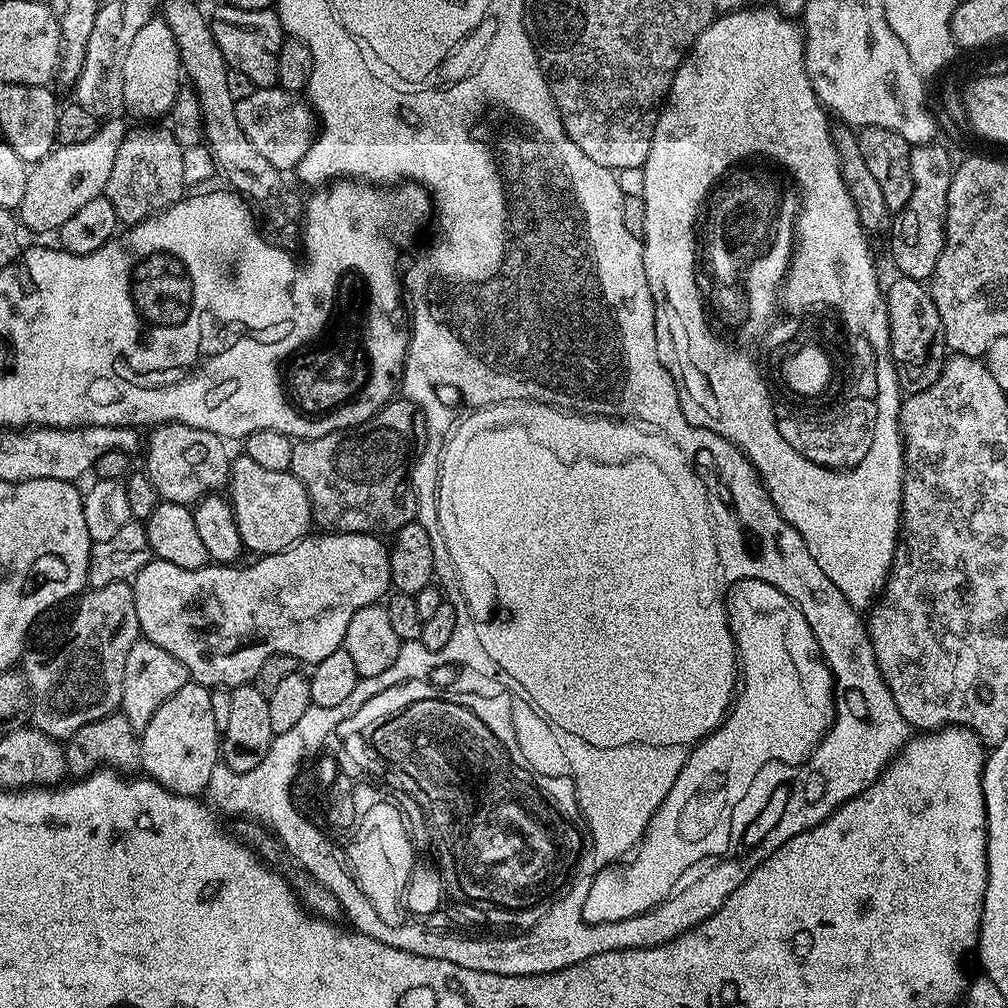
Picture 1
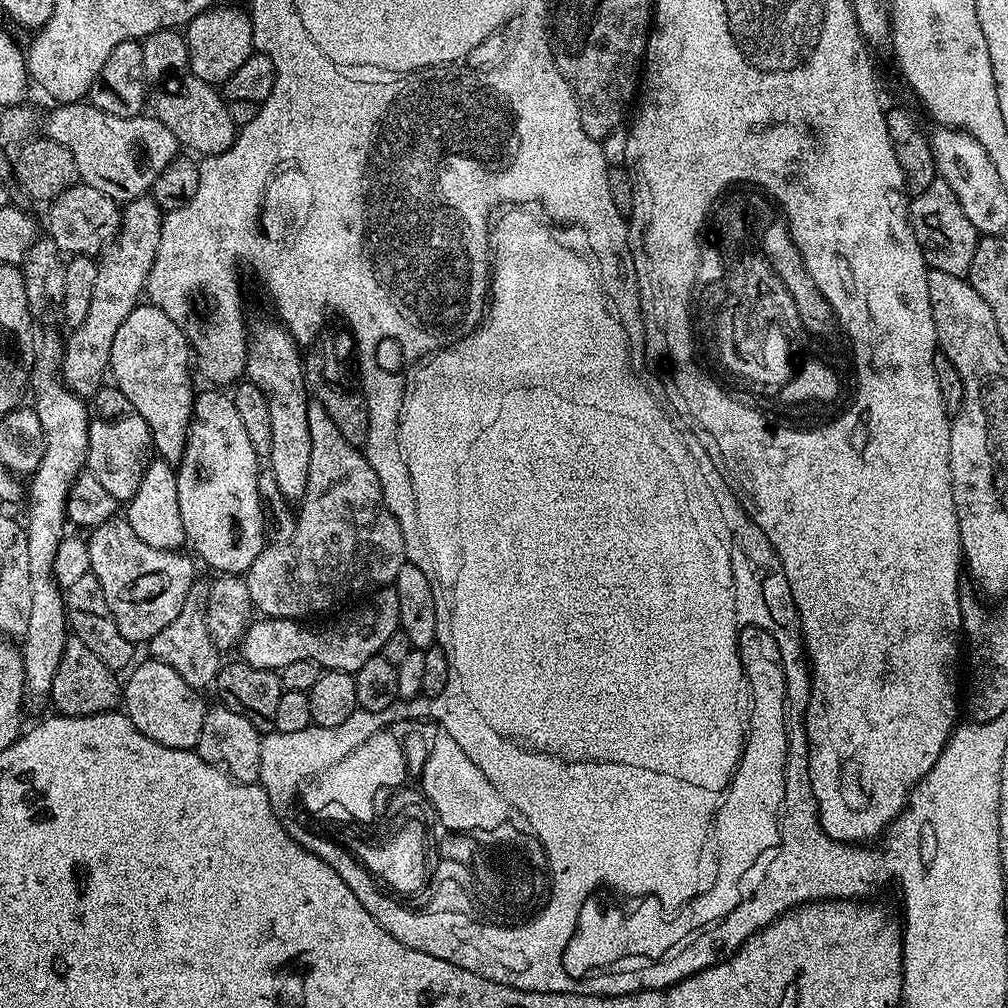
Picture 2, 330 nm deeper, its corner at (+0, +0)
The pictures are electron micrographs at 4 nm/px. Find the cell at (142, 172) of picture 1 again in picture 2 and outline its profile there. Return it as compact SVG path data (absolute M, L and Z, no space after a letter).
M151 195L139 196L138 199L127 201L123 205L120 230L98 260L98 279L86 313L86 322L71 329L67 333L68 340L63 341L64 357L60 377L75 396L95 396L109 375L110 346L114 346L114 334L118 334L118 326L126 322L128 315L136 309L136 305L141 303L145 295L150 266L154 266L158 242L162 238L164 217L165 213L153 202Z

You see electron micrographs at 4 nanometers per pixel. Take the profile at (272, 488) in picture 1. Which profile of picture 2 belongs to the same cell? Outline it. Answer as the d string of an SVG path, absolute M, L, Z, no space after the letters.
M208 390L195 397L192 402L192 421L188 427L188 441L186 442L186 454L182 454L182 462L176 468L176 481L178 482L178 511L182 514L182 530L184 531L185 541L192 544L191 551L197 557L201 556L206 563L220 574L244 574L247 573L249 566L258 558L258 554L266 546L266 509L260 499L260 474L262 471L261 457L256 455L254 446L250 446L250 438L246 434L244 423L238 414L238 409L234 407L231 395L225 394L220 390Z

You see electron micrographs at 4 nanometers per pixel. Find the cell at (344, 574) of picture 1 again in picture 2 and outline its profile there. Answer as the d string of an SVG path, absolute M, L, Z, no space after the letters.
M395 587L381 588L373 596L376 597L361 612L356 612L349 618L348 624L338 625L333 632L304 628L308 626L299 620L253 619L242 641L243 663L279 670L290 666L290 662L313 660L320 664L321 669L355 674L362 670L365 662L370 662L370 658L383 653L386 638L390 638L390 634L394 634L400 627L398 594Z

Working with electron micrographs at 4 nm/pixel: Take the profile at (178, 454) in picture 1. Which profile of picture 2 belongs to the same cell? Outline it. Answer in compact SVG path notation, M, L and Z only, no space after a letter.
M133 414L130 418L117 420L96 418L89 423L87 471L92 472L94 478L98 478L98 482L109 494L114 494L117 502L127 502L134 498L153 459L150 426L146 426L140 416Z

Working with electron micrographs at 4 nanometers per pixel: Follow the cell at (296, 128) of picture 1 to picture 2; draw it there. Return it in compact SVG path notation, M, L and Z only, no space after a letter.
M191 74L185 76L184 85L177 92L164 92L157 98L156 109L154 109L156 119L168 127L170 134L174 134L174 138L179 144L185 149L193 148L194 151L200 152L201 157L222 154L226 150L230 150L230 146L236 141L238 129L234 118L230 118L230 110L225 97L213 85L202 82L196 76Z

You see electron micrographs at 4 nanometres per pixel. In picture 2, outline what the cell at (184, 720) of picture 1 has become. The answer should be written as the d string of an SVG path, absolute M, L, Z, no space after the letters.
M144 658L144 661L138 664L127 673L128 680L126 676L122 684L124 715L130 718L130 722L134 722L137 730L146 734L146 738L162 746L195 749L198 734L202 734L206 711L206 703L204 704L203 698L200 697L203 695L162 662Z

